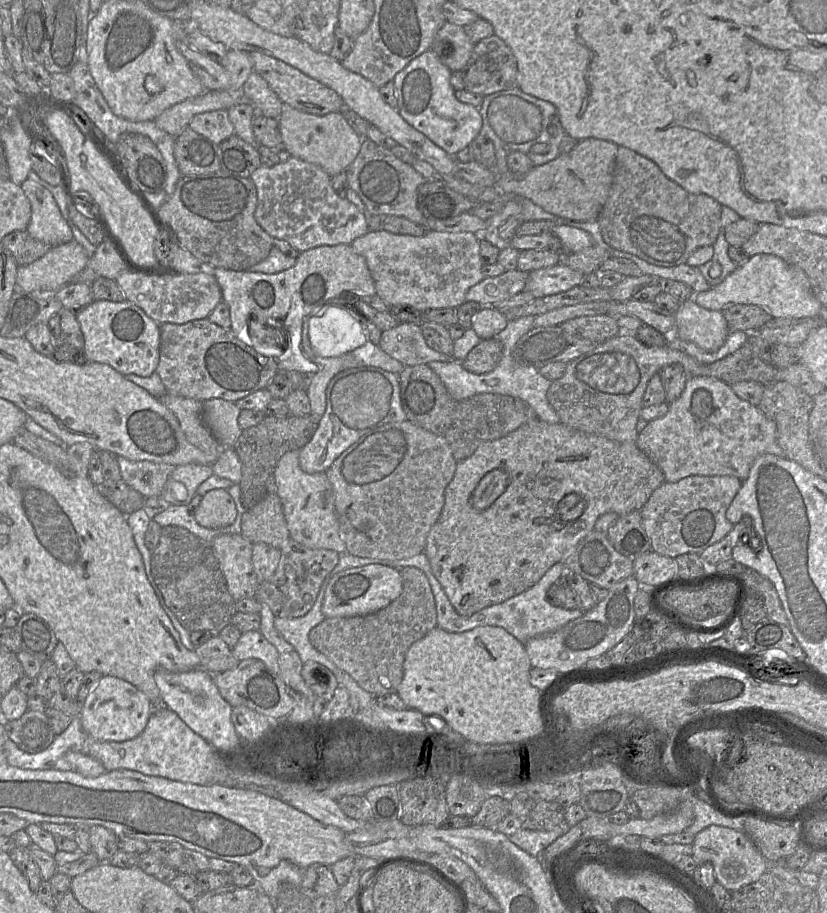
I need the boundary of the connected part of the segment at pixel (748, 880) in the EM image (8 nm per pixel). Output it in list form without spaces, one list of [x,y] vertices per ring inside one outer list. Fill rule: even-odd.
[[[711,825],[695,835],[693,858],[698,864],[710,862],[713,865],[716,881],[728,891],[736,891],[743,886],[756,882],[769,870],[769,862],[752,843],[744,832]]]

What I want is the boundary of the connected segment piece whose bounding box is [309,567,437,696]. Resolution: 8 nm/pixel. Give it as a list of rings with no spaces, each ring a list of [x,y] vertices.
[[[405,567],[400,573],[402,592],[386,607],[364,616],[325,618],[309,632],[309,641],[317,651],[348,673],[362,689],[375,696],[397,693],[403,679],[403,663],[408,649],[437,627],[435,600],[426,575],[416,567]]]

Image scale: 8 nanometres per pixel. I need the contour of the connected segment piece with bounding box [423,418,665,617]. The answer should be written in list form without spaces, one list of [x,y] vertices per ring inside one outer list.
[[[536,418],[502,438],[482,443],[471,456],[457,462],[454,476],[445,489],[445,502],[440,517],[426,537],[423,553],[456,612],[469,617],[485,607],[499,604],[534,586],[554,564],[563,561],[578,542],[594,530],[600,516],[608,512],[621,516],[635,510],[640,511],[653,491],[663,482],[665,480],[662,471],[638,449],[636,443],[617,442],[575,430],[561,422],[549,424]]]

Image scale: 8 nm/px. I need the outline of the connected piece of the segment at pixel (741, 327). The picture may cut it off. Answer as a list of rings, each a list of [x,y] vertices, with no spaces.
[[[732,304],[722,309],[730,331],[756,332],[773,317],[753,304]]]

